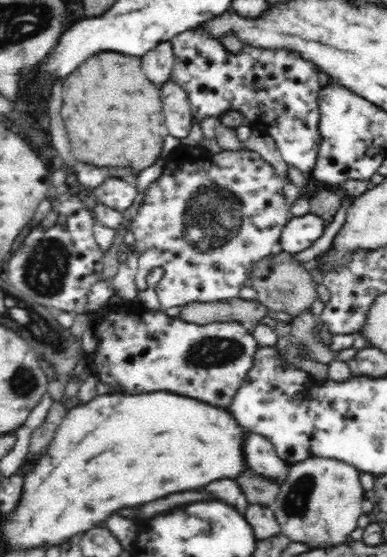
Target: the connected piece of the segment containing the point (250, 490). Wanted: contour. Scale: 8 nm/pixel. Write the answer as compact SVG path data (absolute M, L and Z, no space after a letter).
M247 468L237 476L237 482L239 482L239 486L243 489L249 504L263 504L270 507L275 502L281 483L277 479L267 479L265 476L253 474Z

